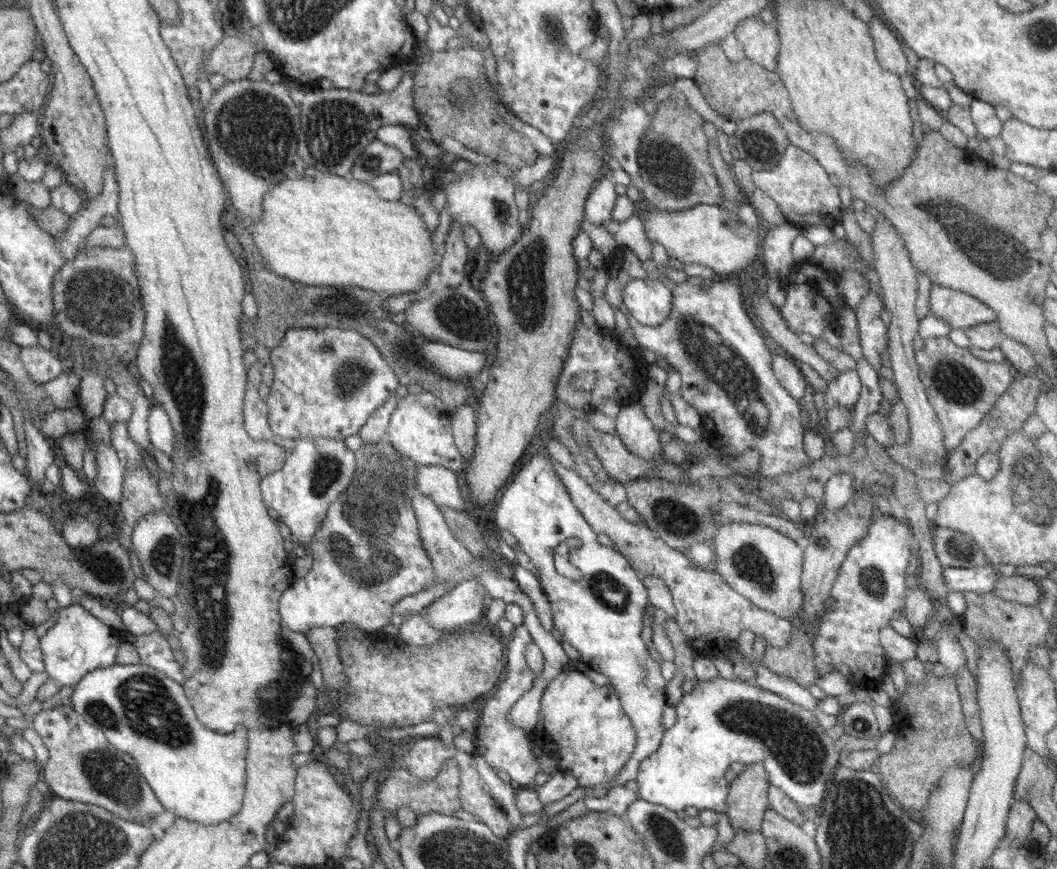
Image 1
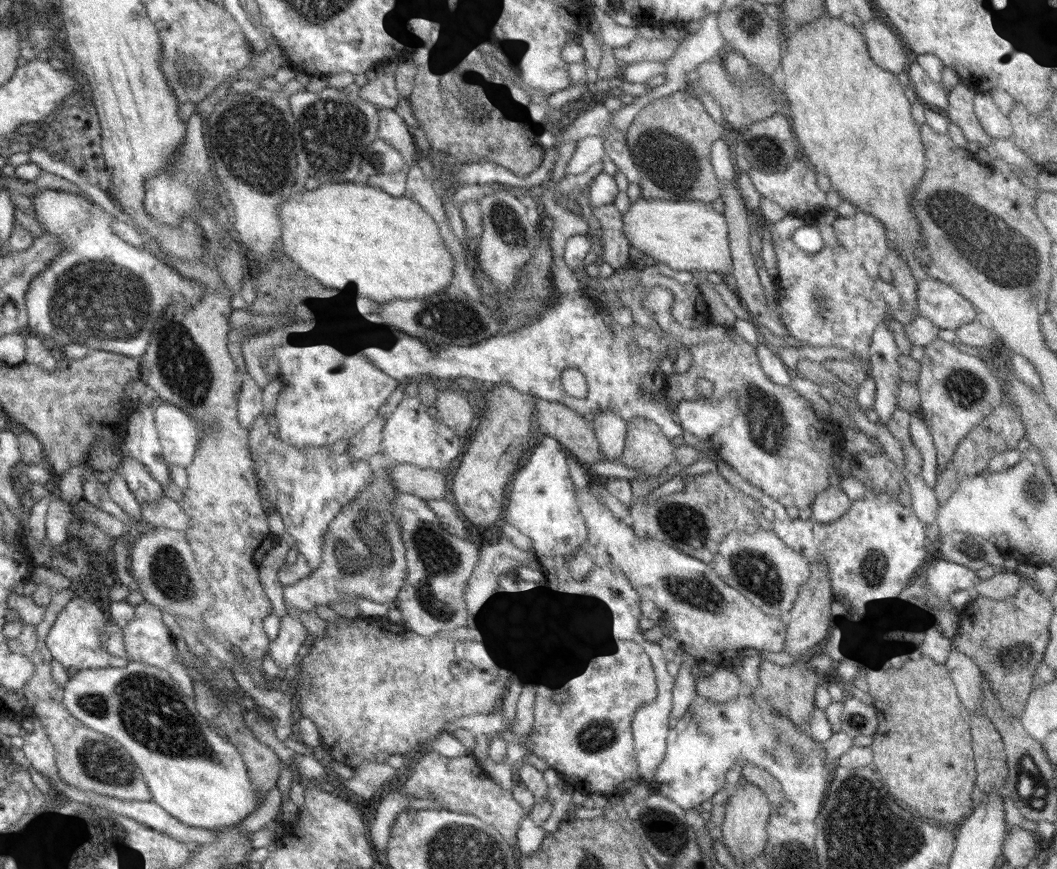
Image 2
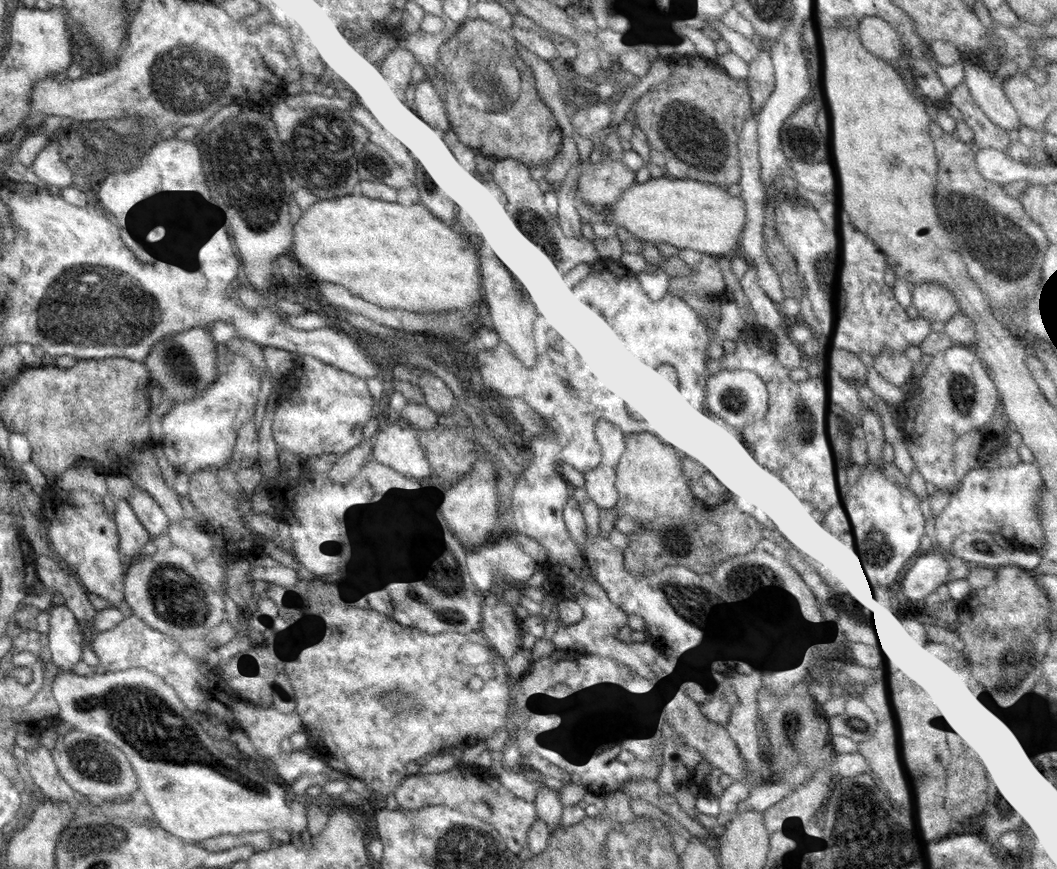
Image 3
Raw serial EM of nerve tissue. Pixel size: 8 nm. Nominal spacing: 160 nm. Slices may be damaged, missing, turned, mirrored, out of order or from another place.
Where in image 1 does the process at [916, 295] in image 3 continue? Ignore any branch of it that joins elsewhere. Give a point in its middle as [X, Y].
[961, 312]

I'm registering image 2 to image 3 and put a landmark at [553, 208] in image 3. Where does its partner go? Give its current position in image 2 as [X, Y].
[534, 221]

